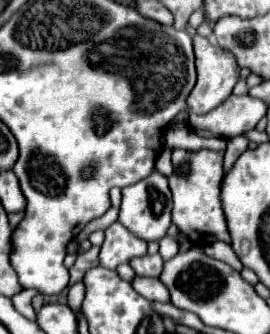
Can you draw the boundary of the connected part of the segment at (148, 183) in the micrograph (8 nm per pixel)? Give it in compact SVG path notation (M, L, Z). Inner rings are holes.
M154 171L152 175L148 175L146 179L124 187L122 189L122 205L120 205L120 215L118 215L118 223L122 223L134 237L150 243L150 241L160 241L172 219L172 195L168 189L168 179L164 175L160 175L158 171Z

